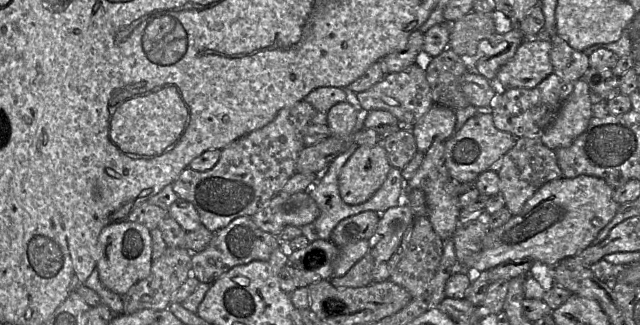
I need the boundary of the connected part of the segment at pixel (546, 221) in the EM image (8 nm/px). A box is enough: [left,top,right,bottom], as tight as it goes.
[468,175,619,271]

